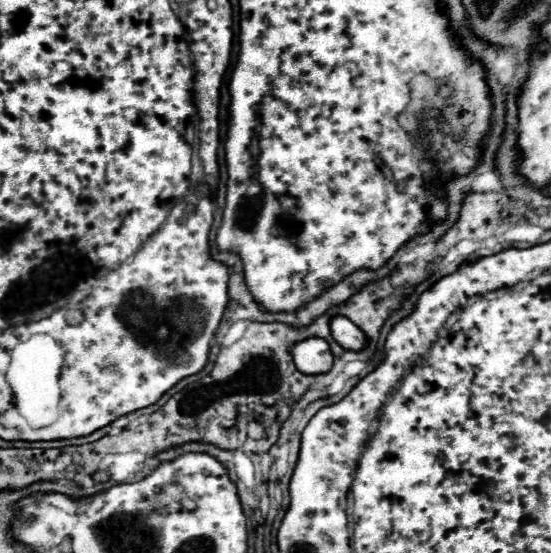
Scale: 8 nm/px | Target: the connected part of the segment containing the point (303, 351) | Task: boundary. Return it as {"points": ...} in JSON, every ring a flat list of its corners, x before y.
{"points":[[321,338,299,342,291,348,293,362,303,374,327,374,333,368,333,354,329,344]]}

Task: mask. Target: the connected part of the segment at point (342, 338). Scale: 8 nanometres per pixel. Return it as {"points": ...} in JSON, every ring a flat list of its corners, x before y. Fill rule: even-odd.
{"points":[[337,316,333,322,331,322,331,332,333,332,333,338,345,348,345,350,353,350,353,352,359,352,367,346,367,336,361,328,357,328,349,318,343,318,343,316]]}

